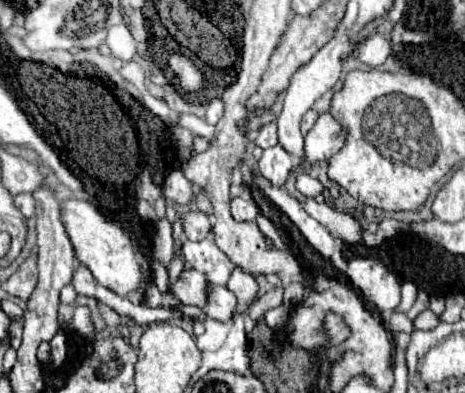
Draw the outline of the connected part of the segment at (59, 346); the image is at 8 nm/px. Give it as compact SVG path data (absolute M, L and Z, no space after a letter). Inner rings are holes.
M60 329L54 339L50 341L50 347L52 347L52 355L50 355L50 365L52 367L60 367L66 359L66 351L68 351L68 345L66 345L66 333Z

